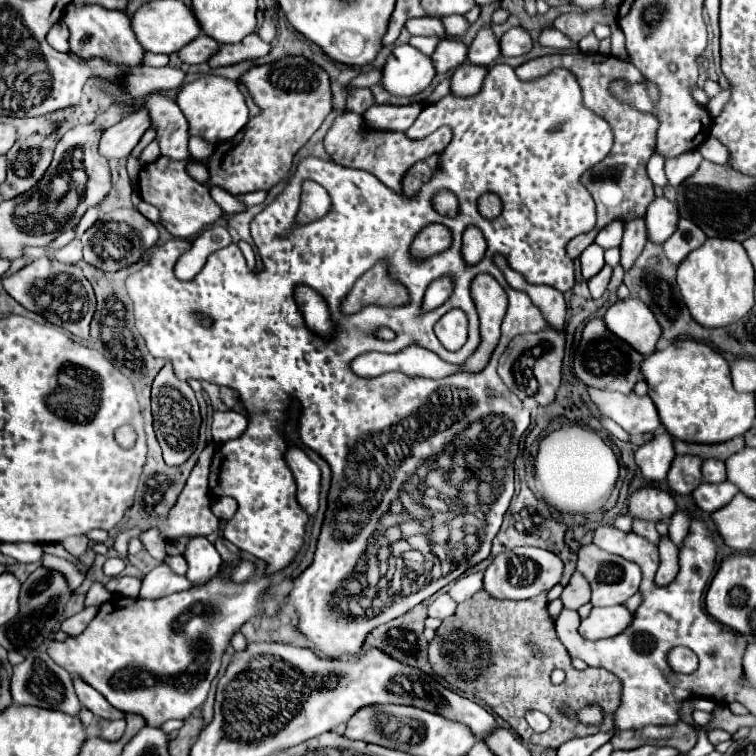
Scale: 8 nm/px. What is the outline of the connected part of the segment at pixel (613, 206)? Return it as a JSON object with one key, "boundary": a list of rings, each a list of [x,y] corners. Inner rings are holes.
{"boundary":[[[587,53],[543,55],[543,57],[518,66],[515,68],[515,73],[522,81],[530,81],[540,77],[543,73],[549,73],[555,67],[565,67],[565,69],[571,69],[573,73],[577,73],[577,81],[583,89],[585,105],[591,111],[595,111],[597,115],[601,115],[603,119],[607,119],[611,129],[613,129],[613,135],[615,135],[615,145],[613,145],[611,153],[599,165],[595,165],[587,173],[583,173],[583,179],[581,179],[583,185],[589,189],[589,193],[593,195],[593,199],[597,203],[597,225],[595,225],[593,231],[577,235],[567,243],[567,255],[571,259],[577,259],[581,255],[581,251],[595,241],[597,233],[605,225],[609,225],[615,219],[629,221],[629,219],[635,219],[635,217],[643,217],[647,207],[655,199],[651,181],[647,179],[647,183],[637,183],[633,179],[633,175],[635,175],[635,171],[645,171],[645,165],[651,159],[651,153],[655,151],[655,133],[659,129],[659,119],[653,113],[639,113],[639,111],[615,101],[609,95],[609,83],[619,77],[617,73],[639,73],[639,69],[635,69],[629,61],[621,61],[621,59],[611,57],[611,55],[599,55],[599,53],[593,53],[593,55],[587,55]],[[623,173],[629,173],[625,177],[625,181],[621,181]]]}

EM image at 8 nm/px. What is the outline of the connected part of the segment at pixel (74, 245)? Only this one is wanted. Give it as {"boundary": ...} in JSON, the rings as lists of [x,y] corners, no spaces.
{"boundary":[[[73,239],[69,245],[65,245],[63,249],[59,249],[55,253],[55,259],[65,263],[65,265],[75,265],[81,261],[81,241]]]}

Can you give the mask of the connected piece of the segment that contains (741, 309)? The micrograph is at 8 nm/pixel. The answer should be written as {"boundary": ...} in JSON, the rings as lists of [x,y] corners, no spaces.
{"boundary":[[[707,239],[699,249],[691,251],[677,267],[677,285],[691,317],[703,327],[727,327],[753,307],[753,265],[743,245],[731,239]]]}

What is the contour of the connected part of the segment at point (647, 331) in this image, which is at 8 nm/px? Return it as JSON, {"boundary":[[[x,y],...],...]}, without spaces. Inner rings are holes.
{"boundary":[[[627,297],[613,303],[607,309],[603,321],[607,329],[615,333],[615,337],[627,341],[627,345],[631,345],[641,355],[651,355],[655,351],[657,339],[661,337],[659,323],[641,299]]]}

